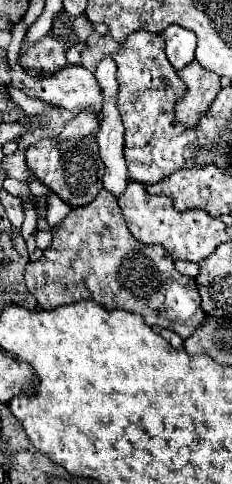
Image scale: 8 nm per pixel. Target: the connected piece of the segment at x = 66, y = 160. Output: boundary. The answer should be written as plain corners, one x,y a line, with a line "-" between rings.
88,135
86,139
70,139
68,143
62,143
58,139
42,139
26,149
26,163
34,171
34,175
70,207
90,203
102,189
104,163
98,155
94,135

